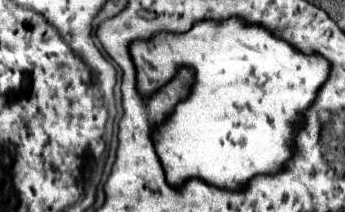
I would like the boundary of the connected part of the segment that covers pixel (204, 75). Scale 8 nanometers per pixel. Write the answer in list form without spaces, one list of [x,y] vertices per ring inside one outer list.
[[[229,18],[227,22],[199,22],[187,34],[159,34],[159,38],[151,42],[135,42],[131,56],[137,68],[137,86],[143,94],[151,94],[169,82],[179,66],[193,66],[195,70],[191,94],[177,104],[171,120],[167,118],[153,136],[157,156],[161,158],[171,186],[179,186],[183,180],[195,176],[219,188],[241,188],[257,174],[275,172],[291,158],[293,136],[303,122],[303,112],[311,106],[319,86],[323,86],[329,74],[329,62],[325,58],[299,54],[281,38],[275,38],[267,30],[263,32],[263,28],[247,26],[239,18]]]

